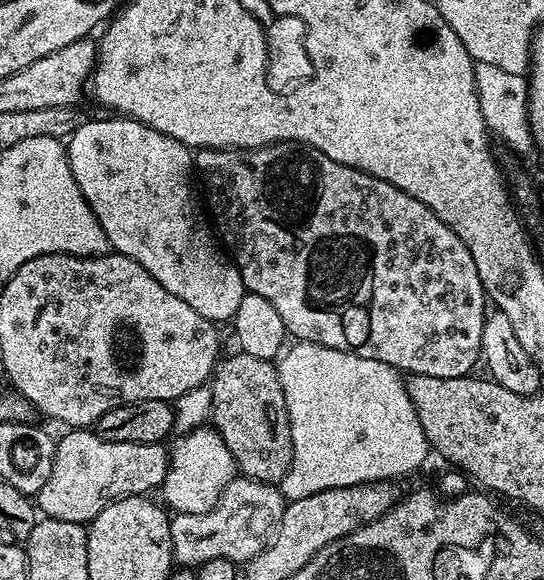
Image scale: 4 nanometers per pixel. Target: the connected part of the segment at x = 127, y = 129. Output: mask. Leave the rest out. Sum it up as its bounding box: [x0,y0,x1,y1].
[65,116,245,324]

